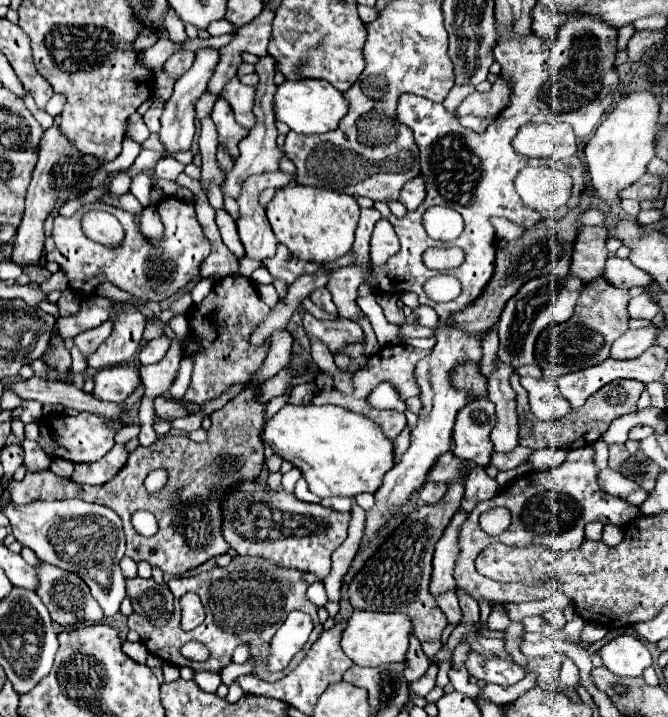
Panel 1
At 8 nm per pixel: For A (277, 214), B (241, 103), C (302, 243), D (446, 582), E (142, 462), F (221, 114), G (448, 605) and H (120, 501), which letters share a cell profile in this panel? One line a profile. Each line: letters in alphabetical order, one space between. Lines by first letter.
A C
B
D
E H
F
G

